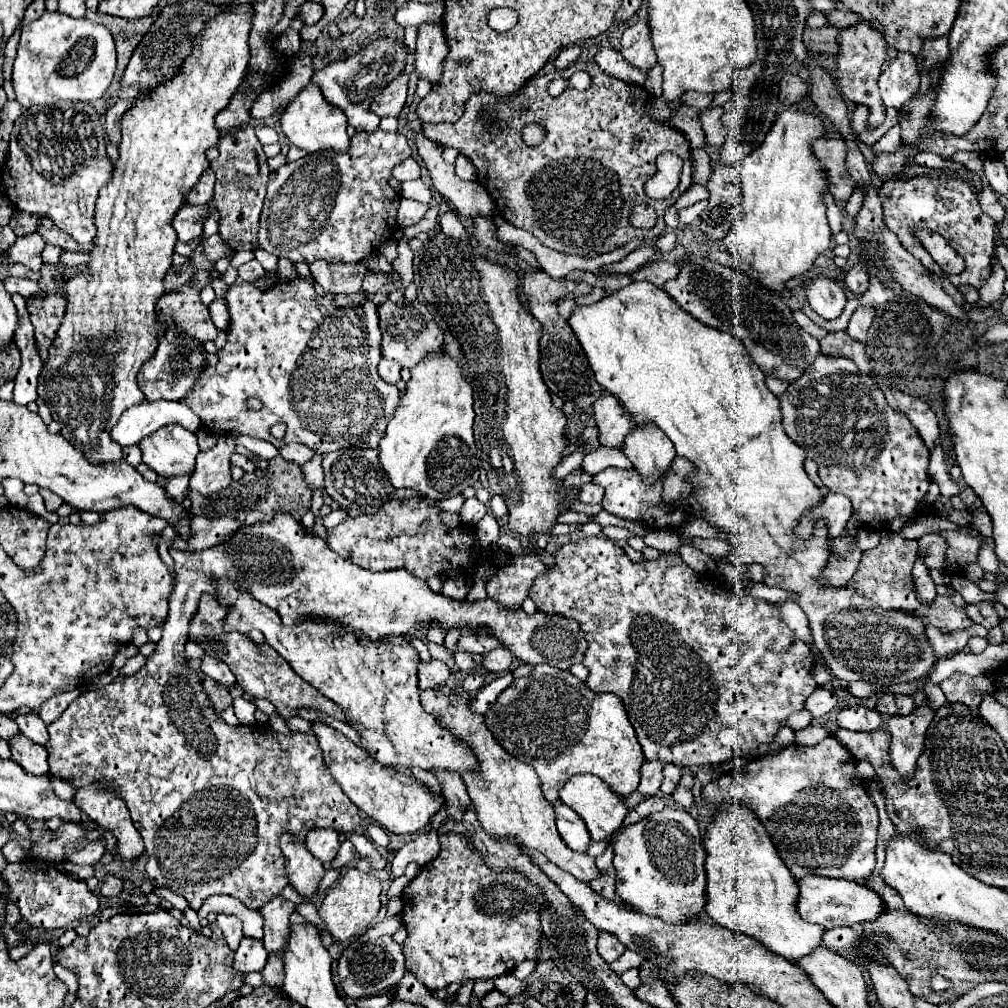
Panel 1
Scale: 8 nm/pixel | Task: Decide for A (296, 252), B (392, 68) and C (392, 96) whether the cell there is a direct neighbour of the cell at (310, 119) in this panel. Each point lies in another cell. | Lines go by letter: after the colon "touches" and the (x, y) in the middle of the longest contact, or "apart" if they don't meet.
A: touches (332, 148)
B: touches (330, 101)
C: apart

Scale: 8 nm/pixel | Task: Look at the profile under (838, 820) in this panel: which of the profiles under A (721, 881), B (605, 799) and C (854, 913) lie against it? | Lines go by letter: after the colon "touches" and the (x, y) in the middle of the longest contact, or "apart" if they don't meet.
A: touches (767, 833)
B: apart
C: touches (833, 877)

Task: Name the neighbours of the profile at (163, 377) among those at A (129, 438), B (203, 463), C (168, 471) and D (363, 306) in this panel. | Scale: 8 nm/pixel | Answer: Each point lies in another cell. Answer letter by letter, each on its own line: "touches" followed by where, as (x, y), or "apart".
A: touches (164, 400)
B: apart
C: apart
D: touches (195, 382)

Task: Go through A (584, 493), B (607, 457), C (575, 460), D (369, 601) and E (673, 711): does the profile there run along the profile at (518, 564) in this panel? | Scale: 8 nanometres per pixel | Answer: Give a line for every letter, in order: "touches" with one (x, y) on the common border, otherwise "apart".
A: apart
B: apart
C: apart
D: touches (503, 604)
E: touches (533, 581)

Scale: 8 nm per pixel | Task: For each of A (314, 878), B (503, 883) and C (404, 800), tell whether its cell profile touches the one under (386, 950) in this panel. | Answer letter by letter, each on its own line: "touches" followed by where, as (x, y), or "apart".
A: apart
B: touches (404, 958)
C: apart

